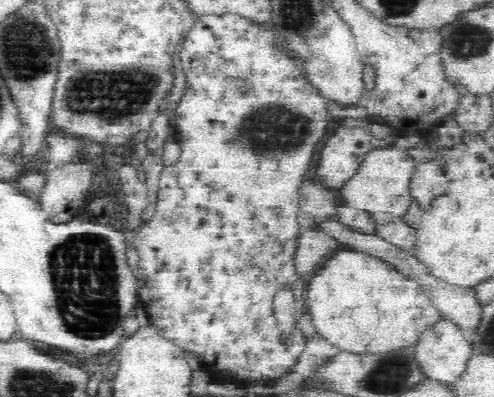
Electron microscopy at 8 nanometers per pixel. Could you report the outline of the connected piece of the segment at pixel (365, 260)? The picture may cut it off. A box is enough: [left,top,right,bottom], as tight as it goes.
[305,250,439,354]

